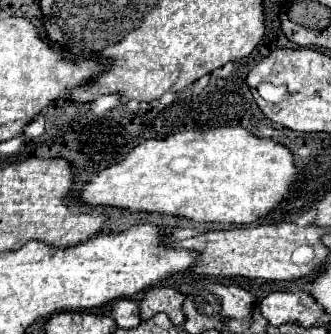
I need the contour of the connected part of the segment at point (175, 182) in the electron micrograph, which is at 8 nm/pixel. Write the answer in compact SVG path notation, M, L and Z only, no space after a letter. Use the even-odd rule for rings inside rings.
M214 127L202 131L182 131L164 139L148 139L134 147L124 161L94 175L76 195L86 205L104 205L130 213L162 213L194 223L254 223L266 217L290 191L296 167L292 153L272 141L260 139L242 127Z

